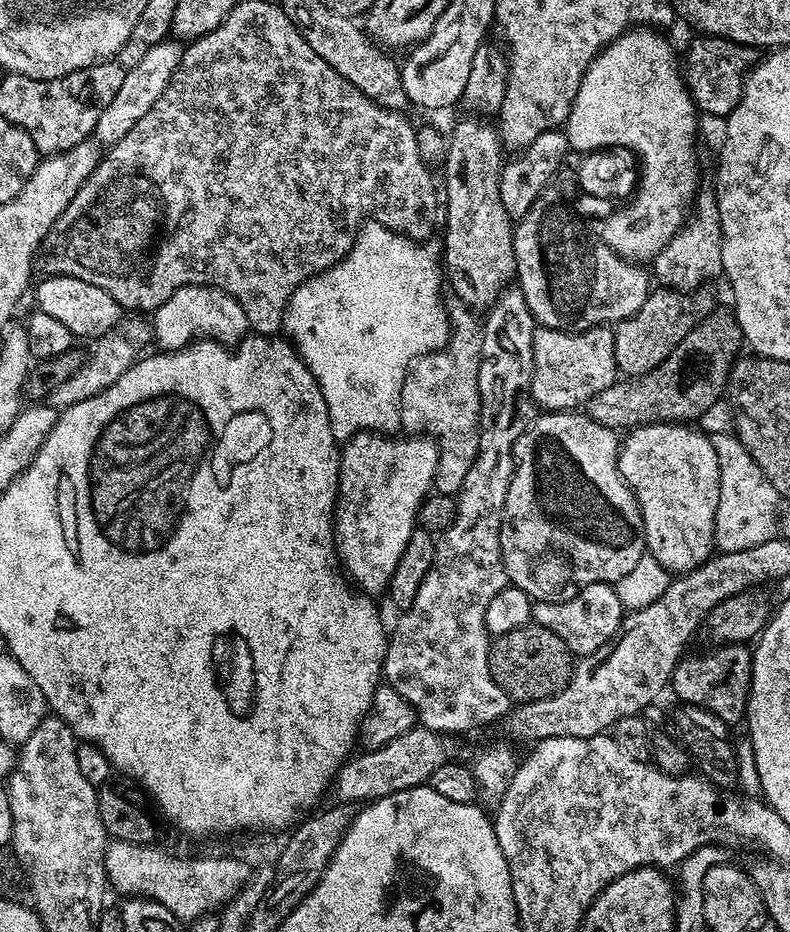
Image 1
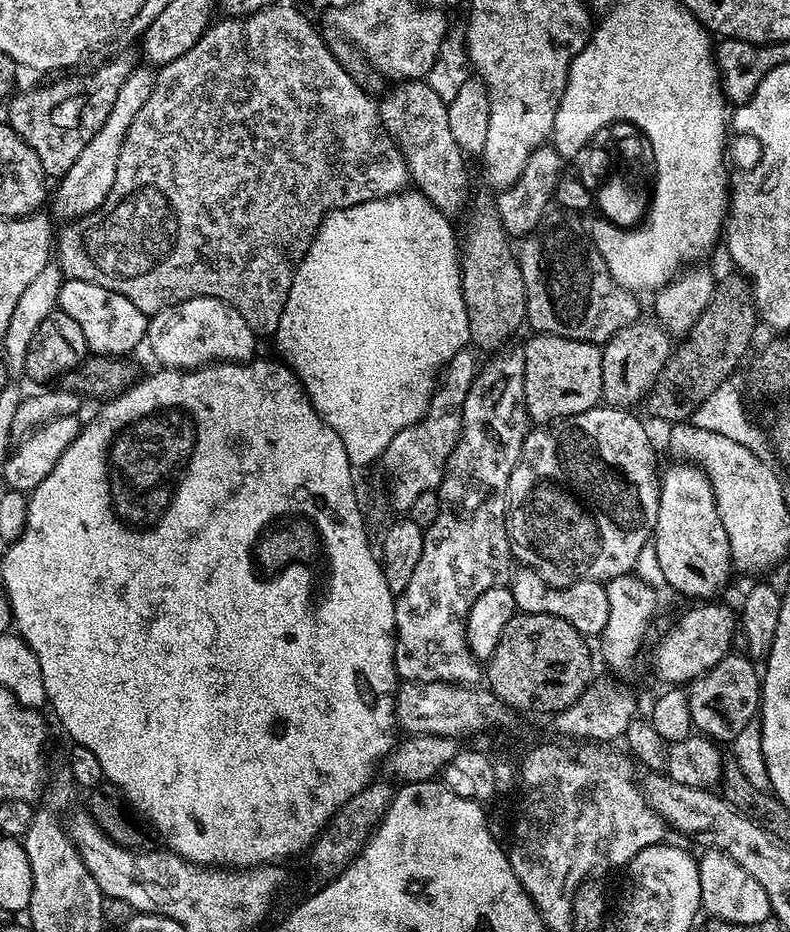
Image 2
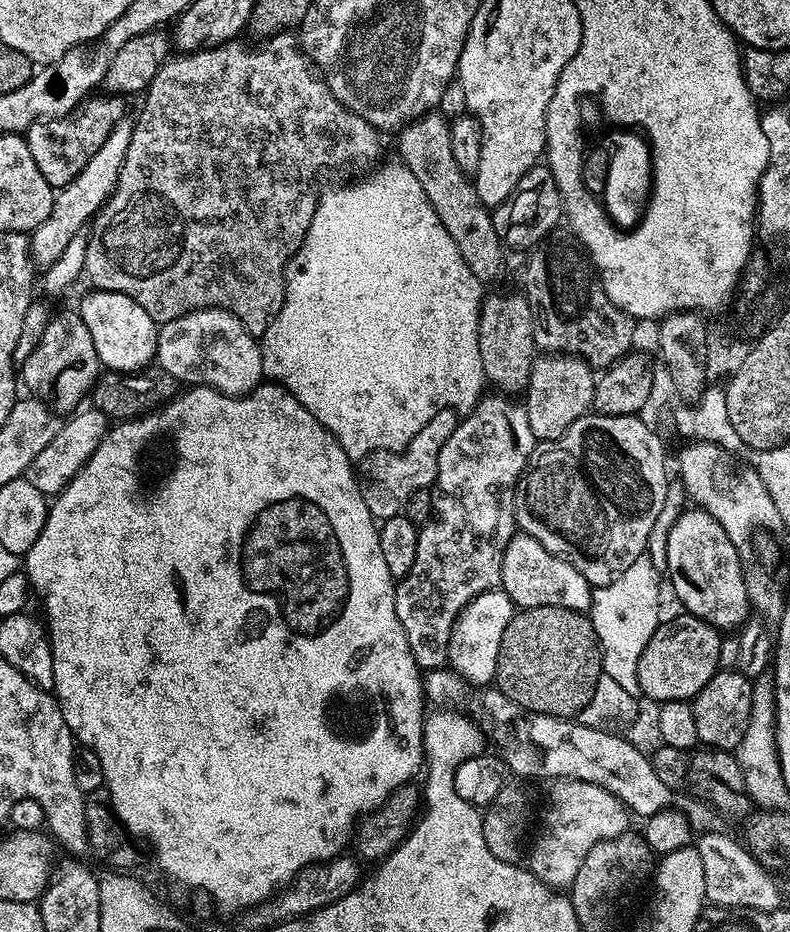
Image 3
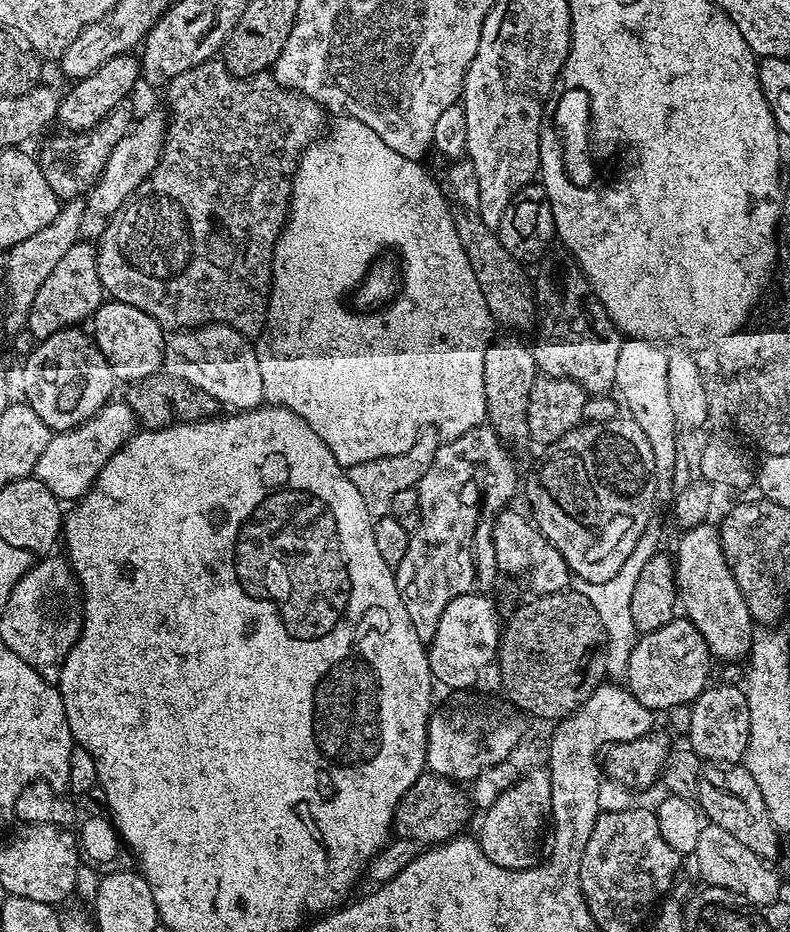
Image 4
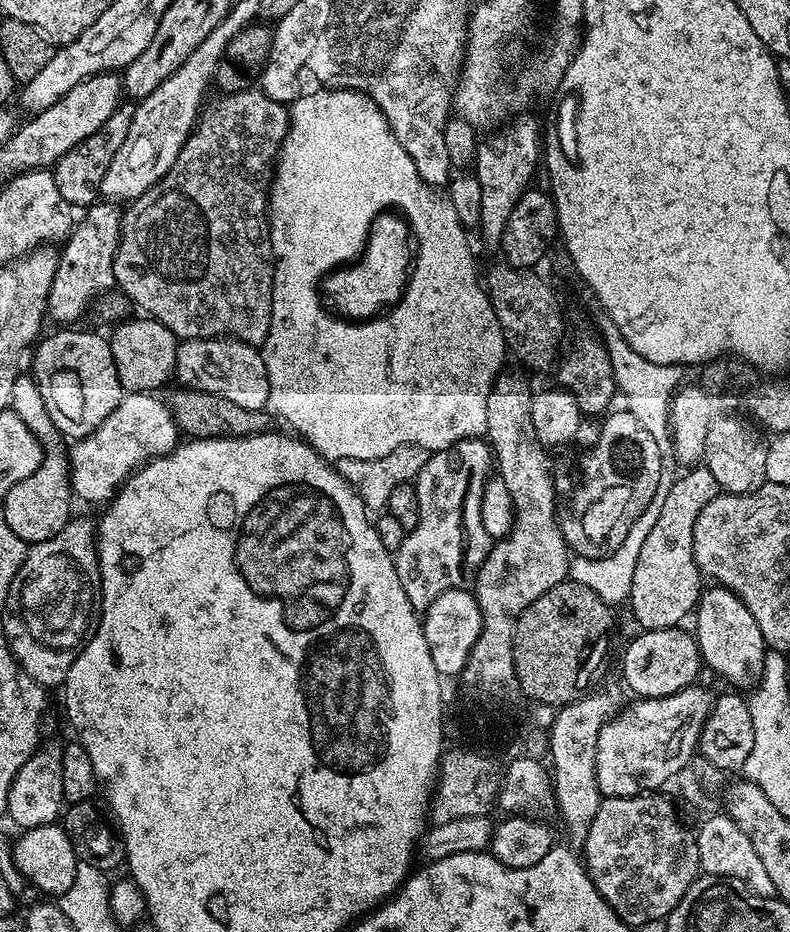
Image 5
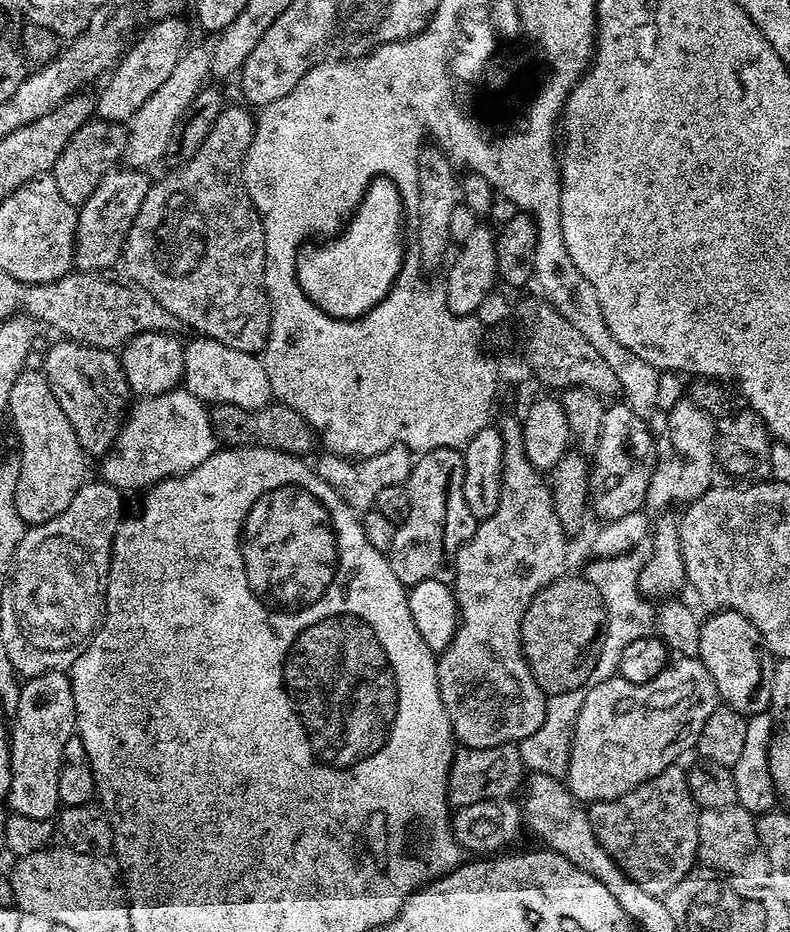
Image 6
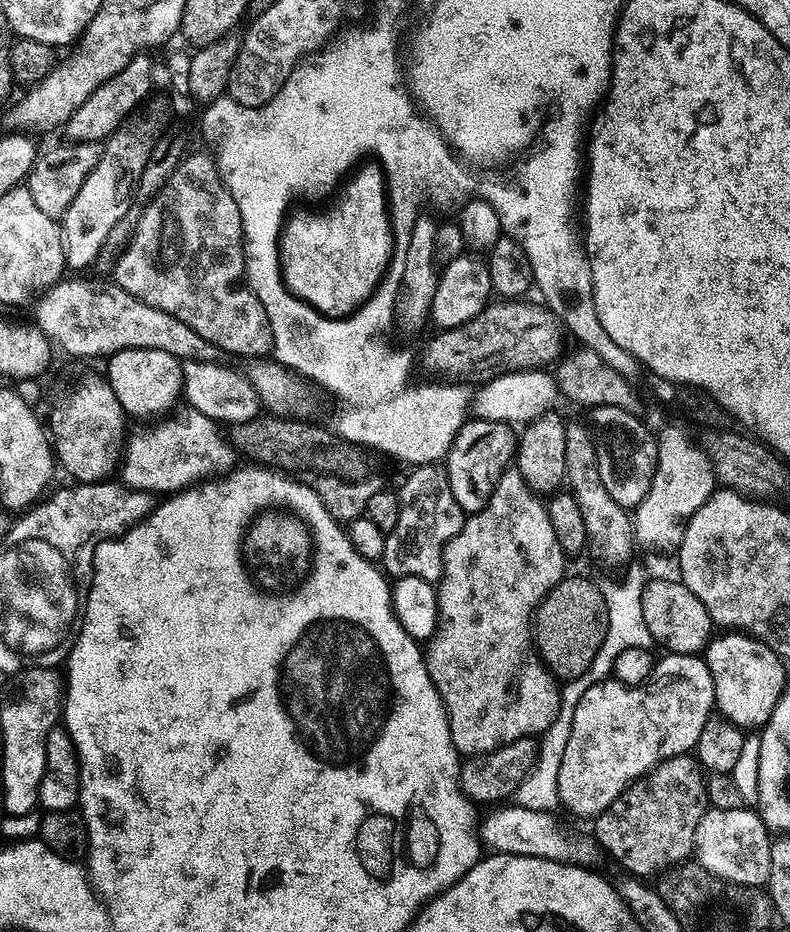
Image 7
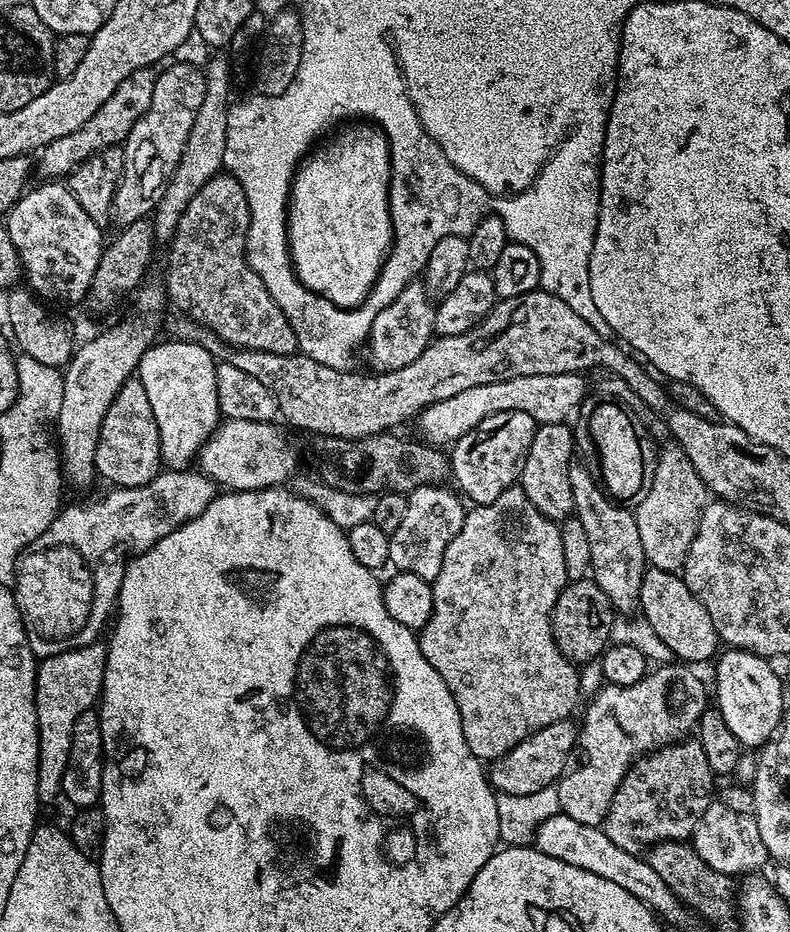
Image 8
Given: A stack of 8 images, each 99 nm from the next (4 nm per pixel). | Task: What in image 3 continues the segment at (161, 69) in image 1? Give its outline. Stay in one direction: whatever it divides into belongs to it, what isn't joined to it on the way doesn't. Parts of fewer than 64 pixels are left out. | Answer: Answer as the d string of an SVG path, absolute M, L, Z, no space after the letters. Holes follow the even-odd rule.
M131 119L120 120L118 126L114 126L114 130L110 130L110 138L106 138L106 142L102 142L102 146L98 146L94 158L90 158L90 162L86 162L86 166L82 166L82 172L78 174L78 178L74 178L74 182L70 182L65 188L61 188L55 193L50 218L46 218L46 222L42 222L42 226L38 226L30 234L30 255L33 265L39 266L41 269L50 267L62 254L62 250L69 245L72 237L85 231L86 225L92 217L104 207L109 196L115 193L116 183L132 141L133 127Z

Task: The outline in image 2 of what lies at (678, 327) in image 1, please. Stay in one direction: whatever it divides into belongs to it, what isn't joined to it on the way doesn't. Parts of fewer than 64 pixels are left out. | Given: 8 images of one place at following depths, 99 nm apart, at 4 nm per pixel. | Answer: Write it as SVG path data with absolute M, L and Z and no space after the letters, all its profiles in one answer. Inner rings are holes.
M635 320L602 345L602 400L605 405L628 410L639 400L641 403L655 386L655 380L672 355L674 344L668 333L659 323L649 320Z

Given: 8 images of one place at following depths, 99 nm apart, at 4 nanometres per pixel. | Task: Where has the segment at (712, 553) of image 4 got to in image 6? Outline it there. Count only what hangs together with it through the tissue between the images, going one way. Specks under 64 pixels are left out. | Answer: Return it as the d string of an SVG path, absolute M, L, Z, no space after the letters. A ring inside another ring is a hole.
M720 610L709 616L712 617L709 620L705 619L700 625L699 659L713 676L719 699L745 718L767 713L772 702L772 673L774 671L772 653L761 646L758 630L746 618L742 618L742 614Z

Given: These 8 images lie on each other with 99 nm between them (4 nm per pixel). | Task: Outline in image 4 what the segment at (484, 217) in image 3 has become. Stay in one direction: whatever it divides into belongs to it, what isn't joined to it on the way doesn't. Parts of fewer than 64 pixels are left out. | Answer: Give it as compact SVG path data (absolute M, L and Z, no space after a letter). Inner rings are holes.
M461 211L455 217L458 237L461 238L462 248L466 256L470 258L470 265L474 269L474 275L478 278L479 286L482 286L482 295L486 298L493 321L497 325L505 324L505 329L520 330L516 328L533 327L537 319L536 293L533 281L523 263L502 246L497 229L486 226L482 218L475 211Z

